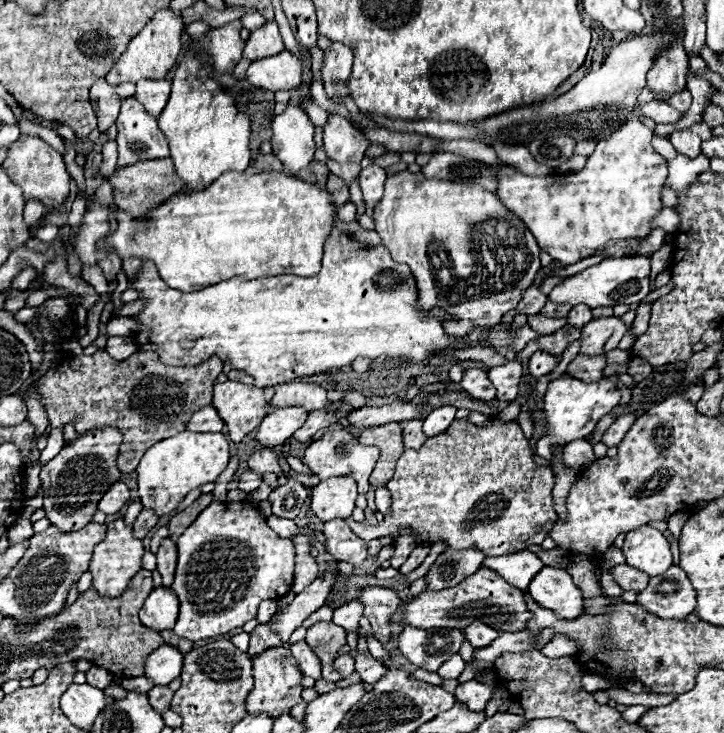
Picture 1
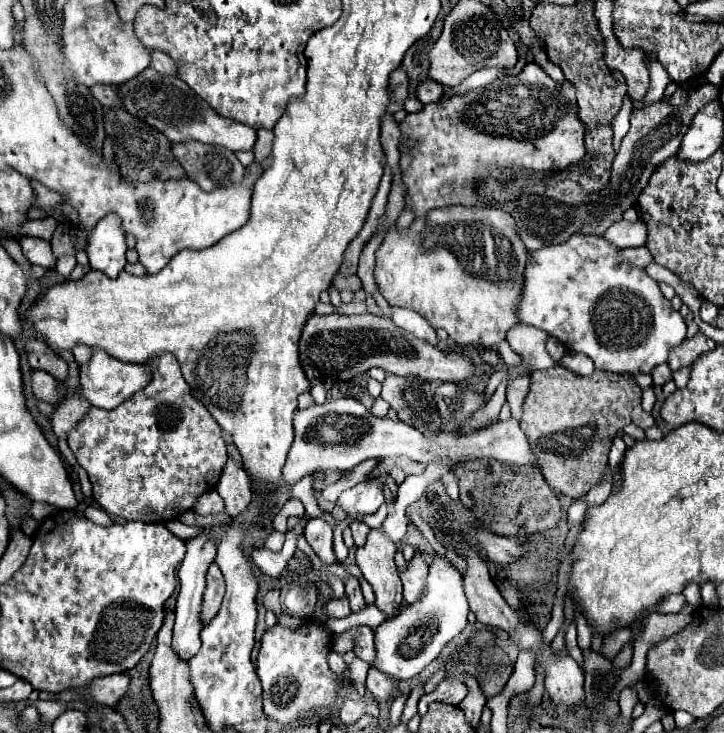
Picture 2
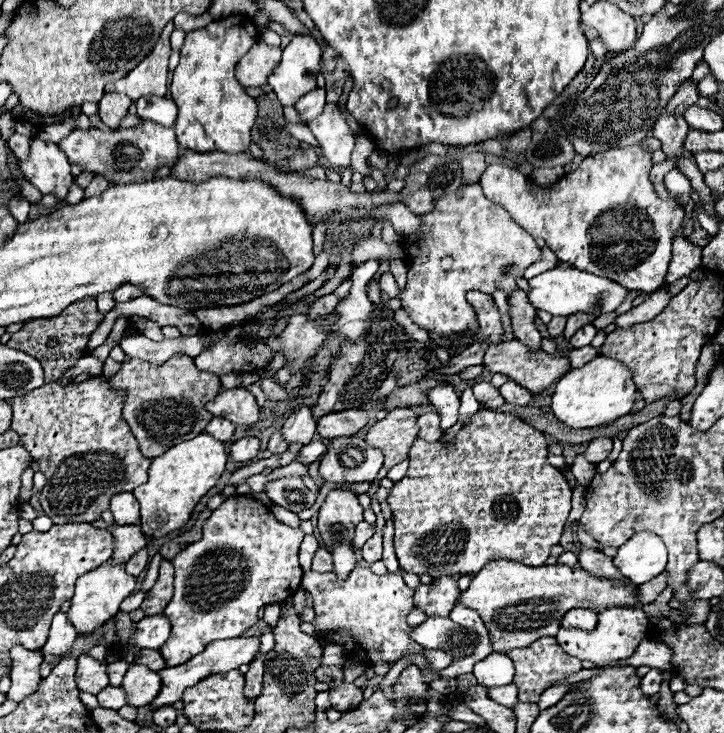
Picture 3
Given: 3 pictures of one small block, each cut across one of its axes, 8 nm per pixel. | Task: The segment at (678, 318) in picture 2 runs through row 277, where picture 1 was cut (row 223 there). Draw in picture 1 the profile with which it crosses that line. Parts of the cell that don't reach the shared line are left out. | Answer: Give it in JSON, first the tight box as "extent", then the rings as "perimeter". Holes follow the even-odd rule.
{"extent":[496,120,666,264],"perimeter":[[[628,120],[610,138],[600,140],[580,172],[560,176],[526,176],[514,168],[500,168],[496,196],[508,210],[514,210],[538,240],[538,246],[556,262],[576,264],[588,256],[608,254],[610,258],[632,256],[638,240],[650,234],[650,220],[662,210],[660,190],[666,180],[666,160],[652,148],[652,130],[640,120]]]}

